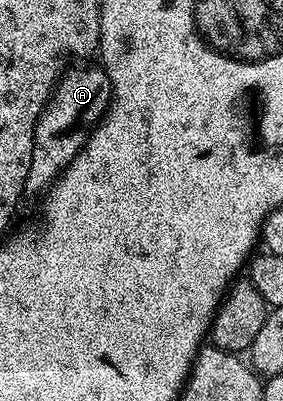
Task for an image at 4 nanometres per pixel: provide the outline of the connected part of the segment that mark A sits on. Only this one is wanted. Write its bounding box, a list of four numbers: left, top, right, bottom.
[24,67,112,197]

